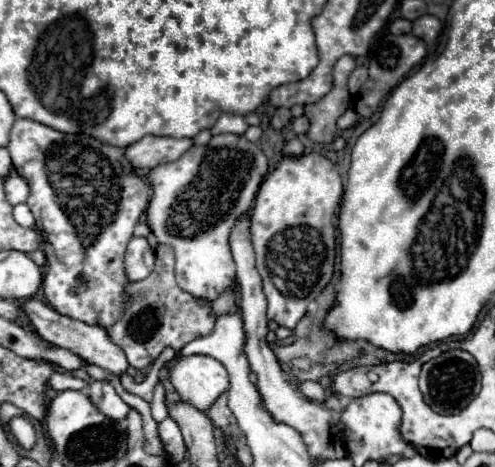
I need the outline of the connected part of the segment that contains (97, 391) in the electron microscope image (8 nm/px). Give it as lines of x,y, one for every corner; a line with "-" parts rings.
91,382
89,386
89,396
95,408
103,412
103,416
111,420
123,420
129,414
129,406
119,398
119,394
113,390
109,382

